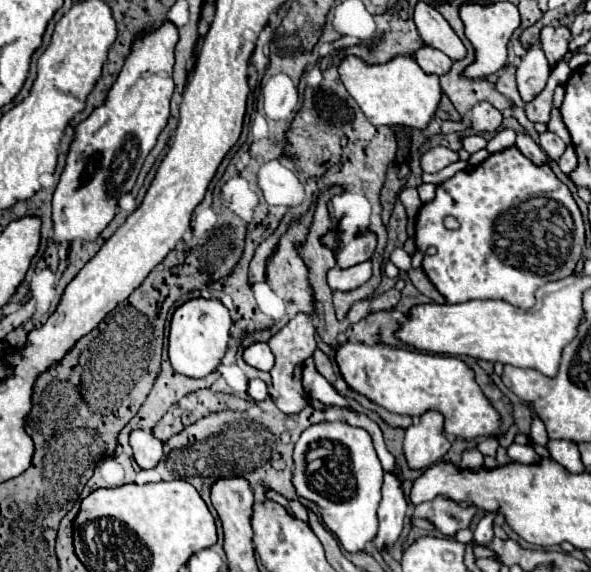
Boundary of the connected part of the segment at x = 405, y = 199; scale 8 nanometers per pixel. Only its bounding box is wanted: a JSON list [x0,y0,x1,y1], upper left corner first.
[399,188,421,218]

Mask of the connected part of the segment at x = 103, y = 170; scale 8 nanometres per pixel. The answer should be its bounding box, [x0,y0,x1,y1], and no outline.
[53,20,177,242]

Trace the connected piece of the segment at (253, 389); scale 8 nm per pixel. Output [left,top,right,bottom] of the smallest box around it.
[247,380,267,402]

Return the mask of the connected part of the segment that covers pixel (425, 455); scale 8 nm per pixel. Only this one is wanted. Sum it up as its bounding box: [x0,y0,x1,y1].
[403,410,451,470]

